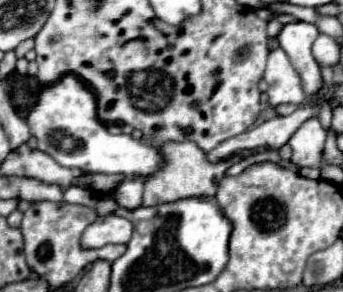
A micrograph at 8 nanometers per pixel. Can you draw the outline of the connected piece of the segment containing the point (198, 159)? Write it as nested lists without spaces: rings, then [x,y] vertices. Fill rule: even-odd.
[[[168,141],[160,147],[160,151],[166,155],[166,165],[144,181],[144,207],[154,207],[158,203],[174,203],[174,199],[190,199],[194,195],[202,195],[202,199],[214,197],[218,191],[218,183],[224,177],[224,171],[241,161],[240,157],[234,156],[222,163],[210,163],[206,159],[206,153],[192,141]]]

